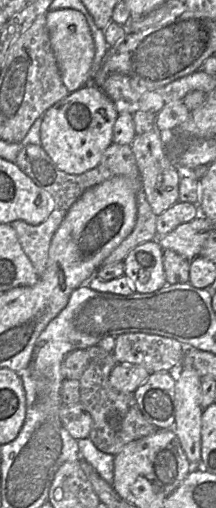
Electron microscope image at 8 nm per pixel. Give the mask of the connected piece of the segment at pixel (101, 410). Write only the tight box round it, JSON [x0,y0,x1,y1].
[79,345,157,456]

